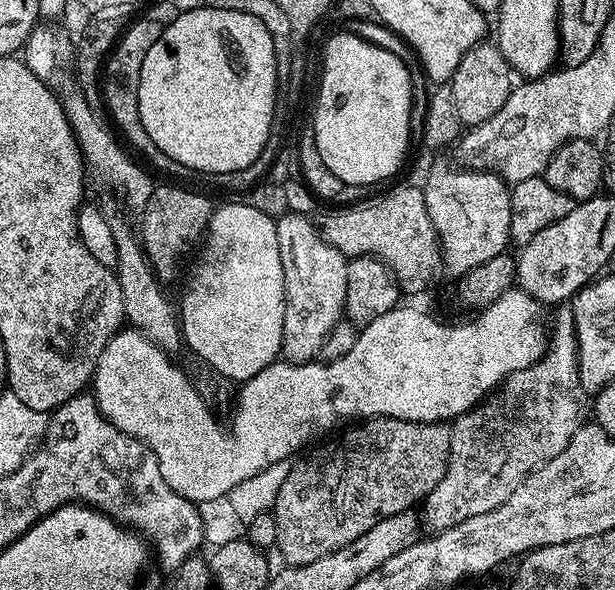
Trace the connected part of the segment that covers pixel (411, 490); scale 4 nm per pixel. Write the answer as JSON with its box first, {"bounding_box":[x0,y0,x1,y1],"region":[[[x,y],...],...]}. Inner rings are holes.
{"bounding_box":[273,416,451,566],"region":[[[376,416],[364,419],[362,422],[348,428],[351,429],[348,432],[341,433],[336,440],[324,439],[322,441],[324,444],[320,448],[312,447],[306,454],[300,455],[294,461],[288,478],[281,485],[280,493],[277,494],[273,507],[273,515],[277,522],[275,548],[277,552],[283,555],[282,563],[284,565],[305,566],[309,562],[317,562],[317,558],[325,558],[325,554],[333,554],[333,550],[341,550],[341,546],[349,546],[349,542],[353,542],[353,538],[361,538],[361,534],[365,534],[365,530],[377,526],[377,522],[381,522],[381,518],[389,518],[393,514],[401,514],[402,512],[414,509],[416,505],[426,500],[427,495],[437,486],[437,482],[441,482],[441,478],[445,478],[445,466],[449,462],[449,454],[451,453],[449,450],[451,430],[446,423],[409,422],[408,420],[398,420],[388,416]]]}

